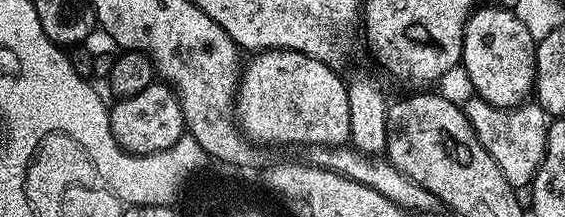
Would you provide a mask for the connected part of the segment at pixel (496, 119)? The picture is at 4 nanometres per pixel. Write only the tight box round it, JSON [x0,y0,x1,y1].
[462,97,549,189]

